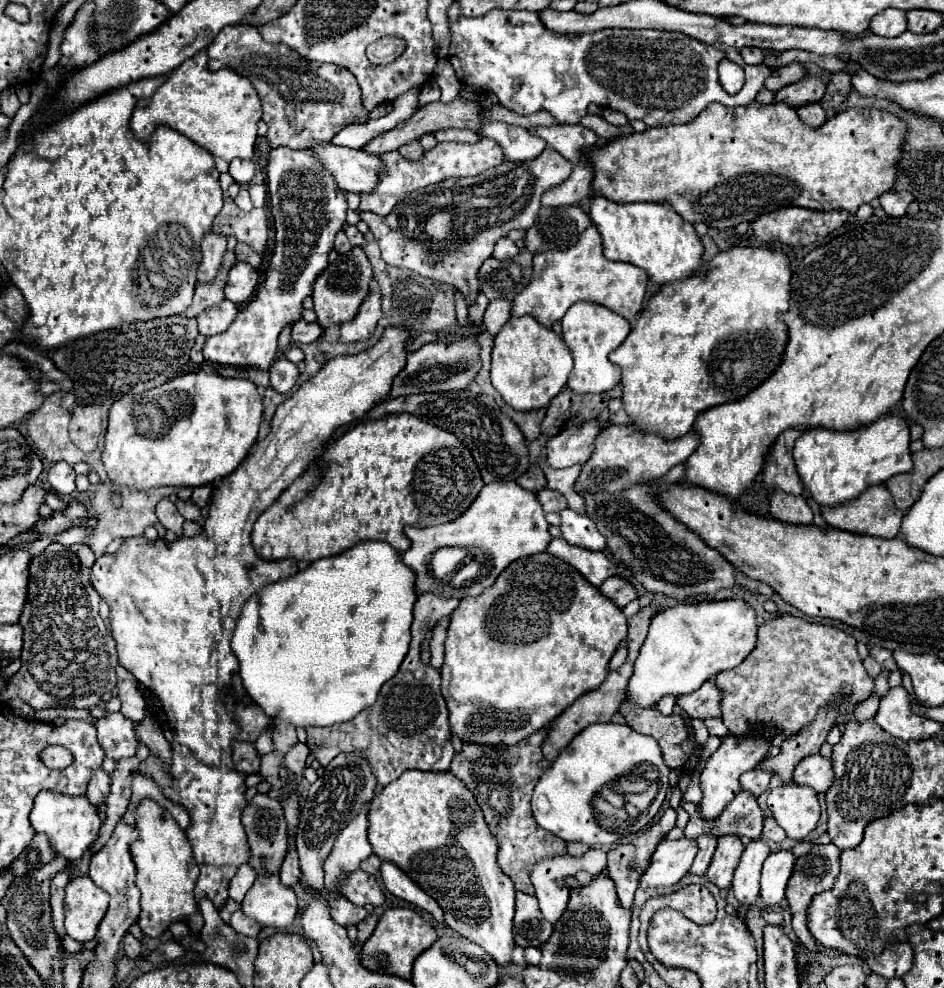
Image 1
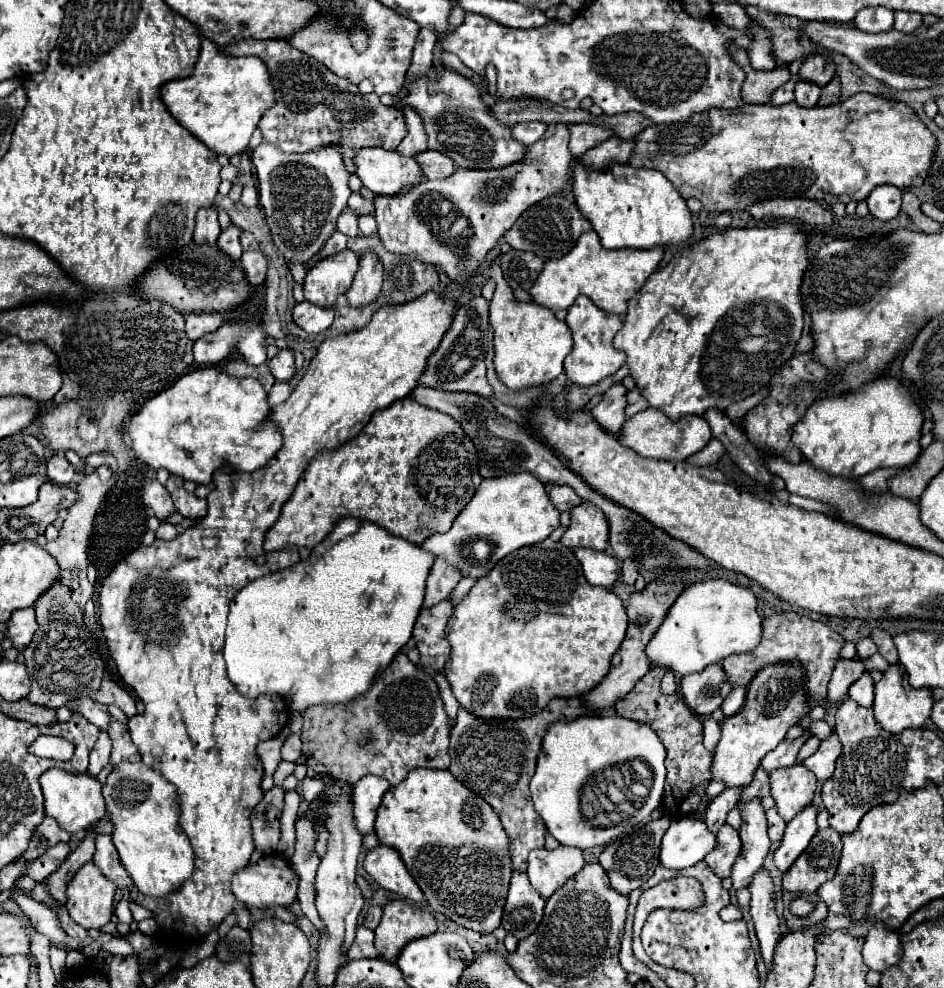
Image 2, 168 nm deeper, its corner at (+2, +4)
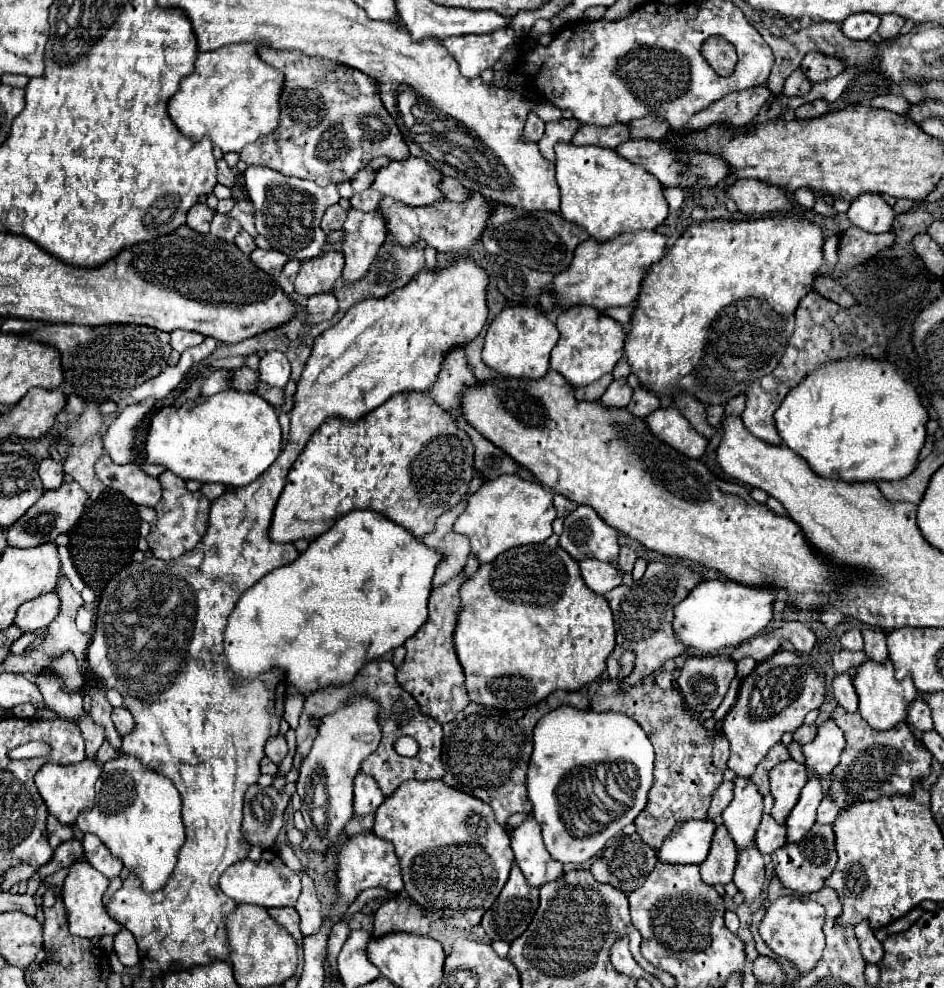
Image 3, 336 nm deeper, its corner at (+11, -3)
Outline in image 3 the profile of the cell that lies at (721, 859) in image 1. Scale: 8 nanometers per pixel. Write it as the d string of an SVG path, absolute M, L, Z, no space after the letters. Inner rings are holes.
M723 825L715 829L711 851L707 859L701 863L701 879L707 885L729 883L733 879L733 871L737 865L737 847L733 847L733 839Z

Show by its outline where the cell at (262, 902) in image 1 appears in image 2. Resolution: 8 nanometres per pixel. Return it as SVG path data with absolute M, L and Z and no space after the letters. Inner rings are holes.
M270 854L270 856L262 856L254 864L244 866L242 870L238 870L232 878L232 892L246 906L256 906L256 908L284 906L284 908L290 908L296 902L298 876L294 876L294 870L290 868L290 862L284 856Z

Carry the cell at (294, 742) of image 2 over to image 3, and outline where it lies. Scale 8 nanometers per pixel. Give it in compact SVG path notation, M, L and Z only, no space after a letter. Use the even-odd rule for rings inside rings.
M283 735L271 737L271 739L267 741L265 755L267 755L275 765L281 765L281 761L283 761L285 755L287 755L287 741L285 741L285 737L283 737Z

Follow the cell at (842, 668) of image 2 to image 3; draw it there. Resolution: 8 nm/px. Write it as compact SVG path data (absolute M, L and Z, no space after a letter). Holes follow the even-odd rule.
M837 651L833 655L833 669L835 669L837 675L841 675L841 673L849 673L849 669L859 669L865 661L867 659L865 659L863 651L857 651L857 653Z

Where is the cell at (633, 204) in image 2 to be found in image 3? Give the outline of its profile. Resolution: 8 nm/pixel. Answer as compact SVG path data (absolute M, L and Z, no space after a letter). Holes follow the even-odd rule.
M561 143L555 147L555 155L557 155L555 161L557 183L561 189L561 217L583 227L593 239L609 241L625 233L637 233L641 229L655 231L667 221L669 205L663 197L663 187L657 181L657 177L649 175L645 169L629 163L627 159L621 159L613 149L605 149L597 145L577 147L573 143Z

